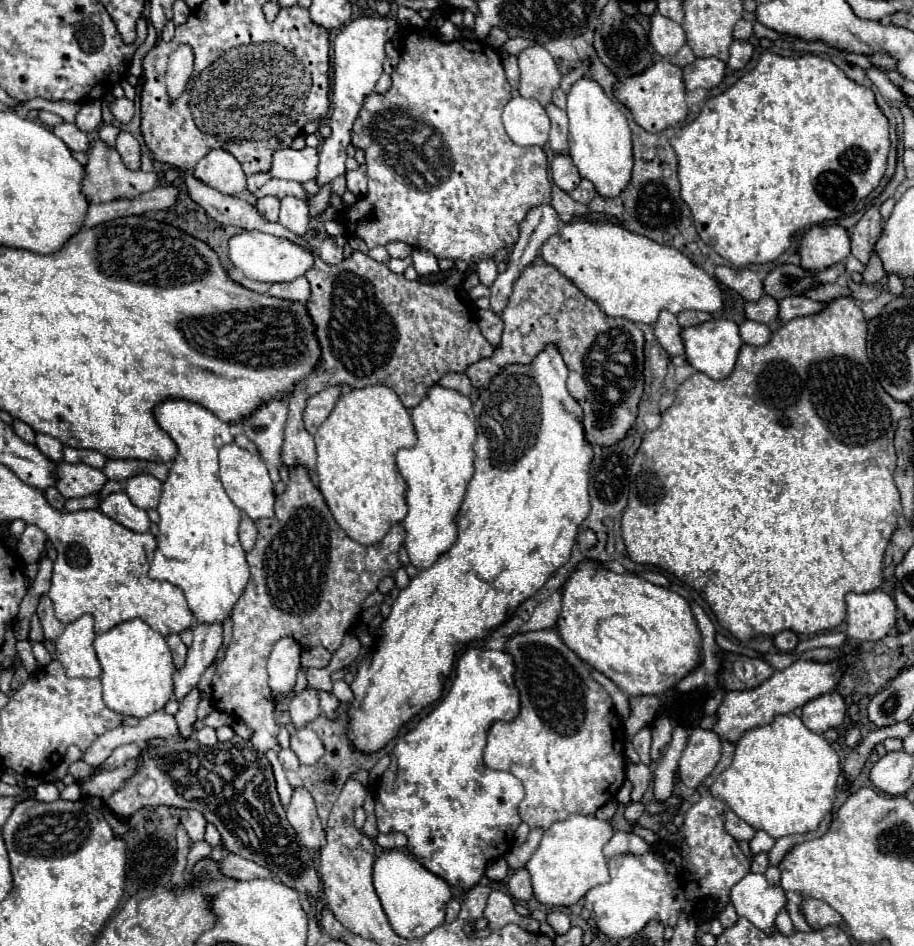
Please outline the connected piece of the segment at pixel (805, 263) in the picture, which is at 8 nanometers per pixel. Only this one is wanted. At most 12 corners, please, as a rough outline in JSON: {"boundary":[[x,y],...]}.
{"boundary":[[842,226],[804,232],[800,268],[826,270],[850,254]]}

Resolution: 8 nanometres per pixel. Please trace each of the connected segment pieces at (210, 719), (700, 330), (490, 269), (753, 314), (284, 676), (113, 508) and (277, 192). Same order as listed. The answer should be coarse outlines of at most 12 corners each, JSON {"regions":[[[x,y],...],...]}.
{"regions":[[[210,712],[206,718],[196,720],[194,730],[204,726],[220,728],[228,724],[224,712]],[[710,320],[682,328],[686,362],[722,380],[742,346],[738,326]],[[492,258],[480,260],[478,272],[482,284],[492,286],[498,266]],[[768,294],[744,304],[744,316],[762,324],[776,320],[778,302]],[[294,638],[278,640],[268,658],[268,686],[290,692],[300,666]],[[124,492],[104,498],[98,510],[134,532],[148,532],[148,514]],[[268,180],[254,192],[262,196],[308,198],[298,182]]]}

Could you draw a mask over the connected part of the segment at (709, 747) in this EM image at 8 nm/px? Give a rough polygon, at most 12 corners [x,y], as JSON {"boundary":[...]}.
{"boundary":[[696,728],[678,764],[688,788],[698,788],[720,760],[720,736]]}

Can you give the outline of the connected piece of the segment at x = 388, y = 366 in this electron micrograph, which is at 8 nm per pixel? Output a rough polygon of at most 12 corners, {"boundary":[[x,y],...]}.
{"boundary":[[354,252],[306,272],[320,360],[282,464],[314,474],[306,400],[384,384],[406,408],[494,352],[444,282]]}

